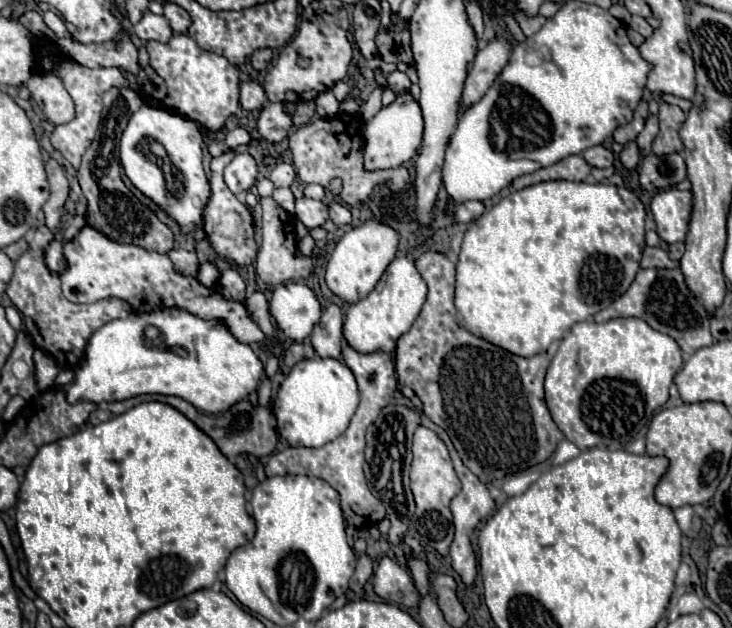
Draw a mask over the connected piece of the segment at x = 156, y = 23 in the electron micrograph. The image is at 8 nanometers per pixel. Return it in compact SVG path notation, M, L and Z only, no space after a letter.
M150 11L144 13L144 17L140 19L140 23L134 27L136 35L142 39L142 41L160 41L160 43L168 43L168 39L172 37L172 29L166 21L164 15L154 15Z

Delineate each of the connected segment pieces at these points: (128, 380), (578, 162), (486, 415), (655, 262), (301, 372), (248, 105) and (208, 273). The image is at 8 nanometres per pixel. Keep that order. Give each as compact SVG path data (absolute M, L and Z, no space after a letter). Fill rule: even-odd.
M172 307L172 309L158 309L152 313L130 313L126 319L110 321L102 325L98 331L92 333L88 339L84 357L78 363L74 373L74 381L70 381L62 391L68 403L76 401L92 401L92 403L110 403L110 401L124 401L130 397L144 394L176 395L192 403L196 409L206 413L222 413L230 409L234 403L246 399L250 393L256 391L258 381L262 377L262 361L250 349L250 345L240 343L226 323L218 321L204 321L186 309ZM156 325L160 329L162 345L156 345L144 337L144 327Z
M570 155L550 167L538 169L530 175L522 175L512 181L514 189L524 189L534 183L542 181L552 181L552 179L566 179L566 181L588 181L588 163L580 155Z
M426 251L416 259L416 267L428 285L428 297L410 331L406 331L398 339L398 383L410 387L422 399L424 415L450 435L464 465L484 483L492 483L494 479L526 471L528 467L546 461L556 449L556 445L564 439L562 431L556 425L552 433L552 417L544 401L544 375L550 363L550 355L538 353L524 359L472 335L456 319L454 263L438 251Z
M646 247L644 255L642 255L642 267L678 267L678 261L672 261L668 257L668 253L660 247Z
M304 359L296 363L274 397L278 433L292 447L322 447L342 435L358 407L354 373L338 359Z
M246 81L240 85L240 105L248 111L256 111L264 105L266 101L266 93L262 89L262 85L258 85L256 81Z
M204 263L204 265L200 265L200 271L198 271L198 281L204 285L204 287L208 287L208 289L212 289L212 287L216 287L216 281L218 281L218 269L212 265L212 263Z

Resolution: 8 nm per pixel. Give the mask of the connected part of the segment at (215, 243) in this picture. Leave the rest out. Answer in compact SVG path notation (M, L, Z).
M226 151L222 153L220 157L212 157L210 161L210 199L208 199L208 205L204 209L204 231L206 231L206 237L212 245L212 249L216 251L218 257L230 261L230 263L236 263L238 267L248 267L254 259L256 259L256 225L254 225L254 217L250 213L250 209L240 203L236 199L236 195L226 187L224 179L222 179L222 171L224 167L232 161L232 157L236 155L236 151Z

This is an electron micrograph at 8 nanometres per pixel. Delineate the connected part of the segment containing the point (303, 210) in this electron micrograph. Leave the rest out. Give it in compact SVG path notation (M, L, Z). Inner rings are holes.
M300 199L296 201L296 217L308 227L322 227L328 219L328 207L322 201L314 201L314 199Z

